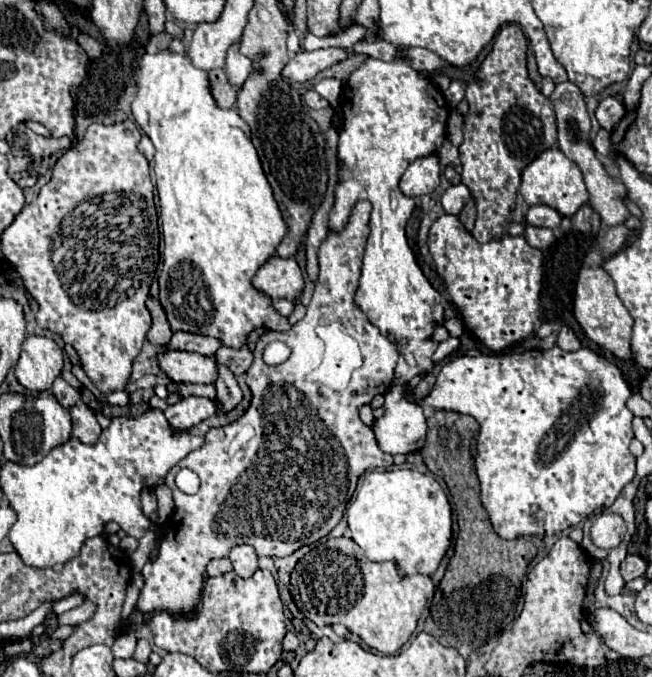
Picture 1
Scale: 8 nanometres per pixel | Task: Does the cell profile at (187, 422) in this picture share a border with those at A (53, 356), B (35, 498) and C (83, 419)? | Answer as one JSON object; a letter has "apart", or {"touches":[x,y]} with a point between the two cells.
{"A":"apart","B":{"touches":[172,427]},"C":"apart"}

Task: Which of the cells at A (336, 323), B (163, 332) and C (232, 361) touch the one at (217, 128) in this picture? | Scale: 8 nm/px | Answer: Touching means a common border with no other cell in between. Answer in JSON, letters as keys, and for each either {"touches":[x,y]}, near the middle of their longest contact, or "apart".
{"A":{"touches":[280,331]},"B":{"touches":[165,314]},"C":{"touches":[246,336]}}

